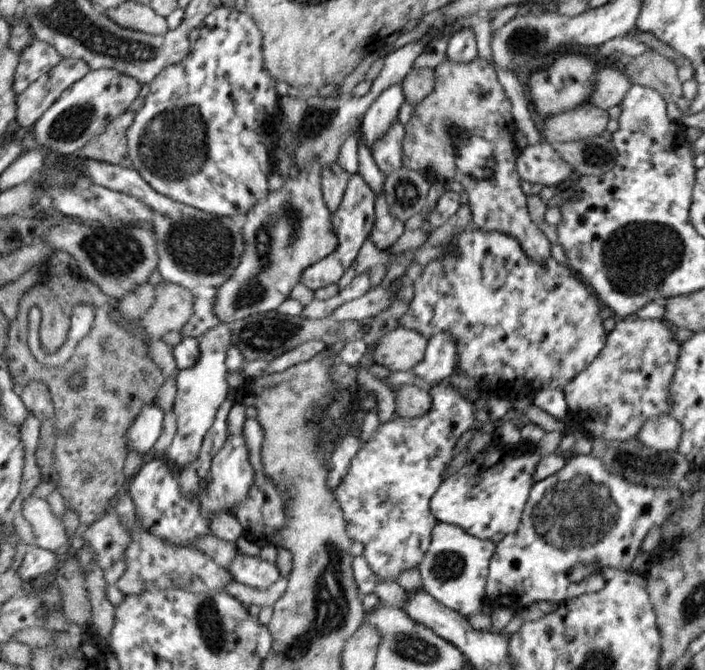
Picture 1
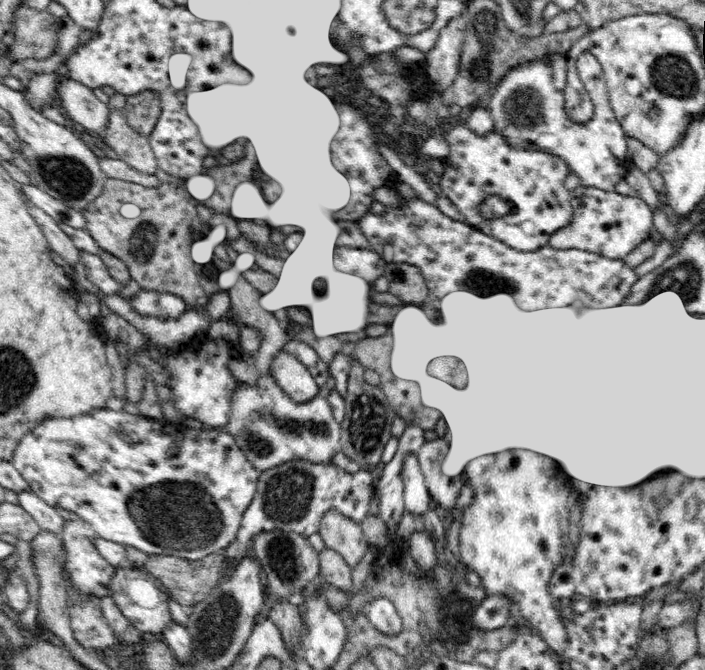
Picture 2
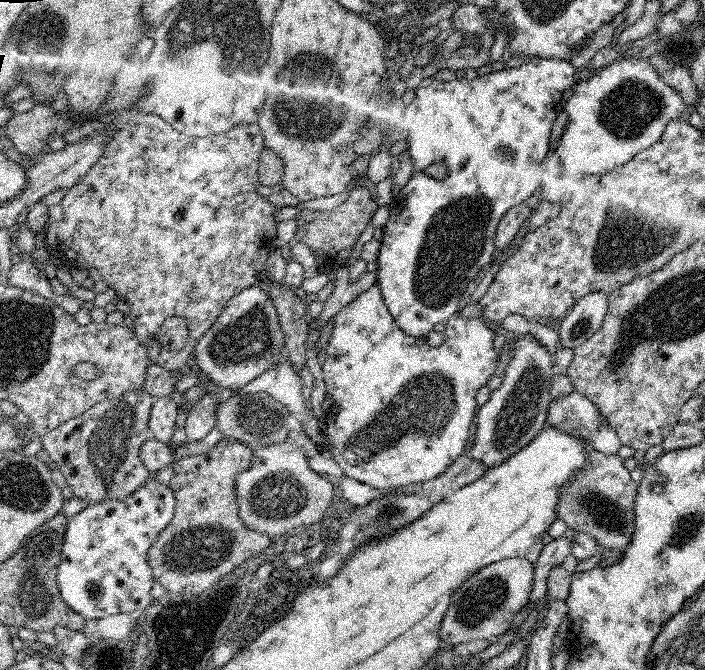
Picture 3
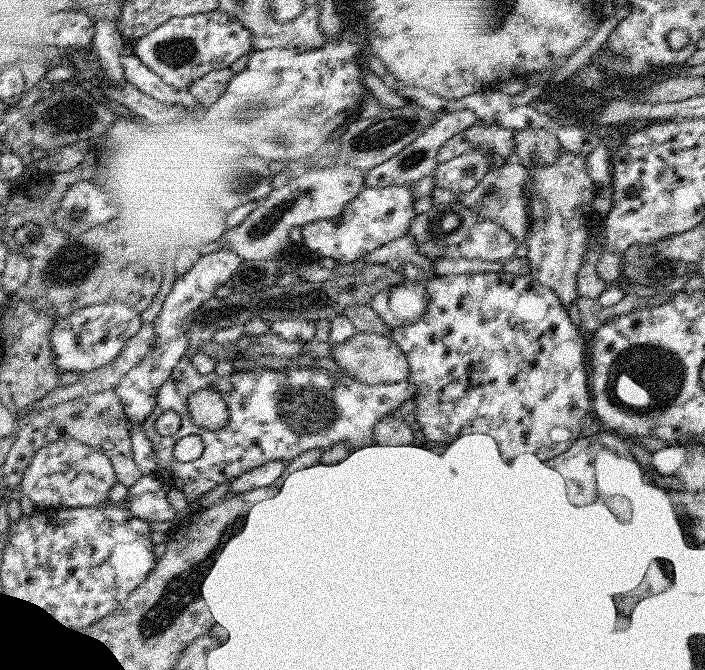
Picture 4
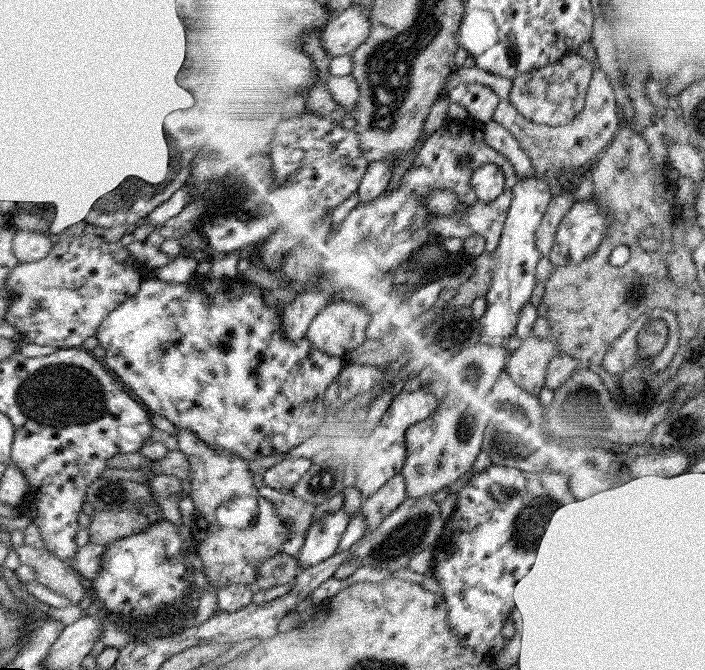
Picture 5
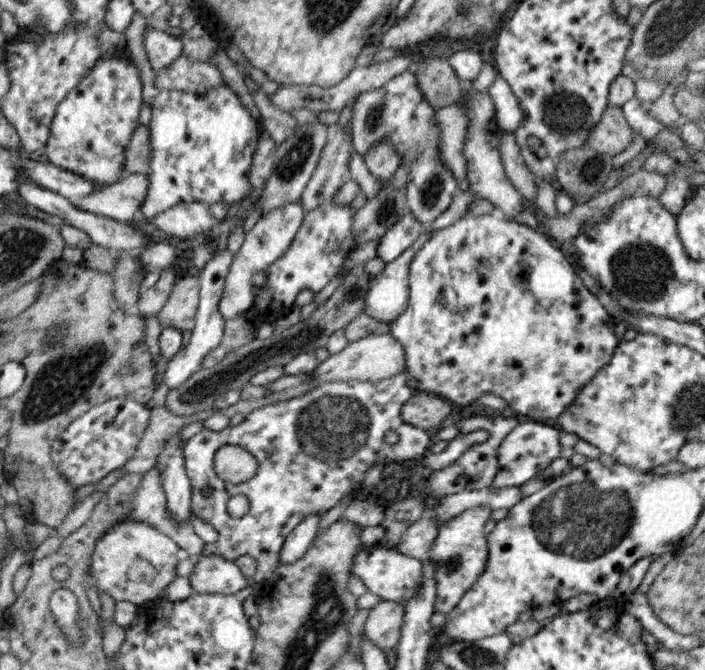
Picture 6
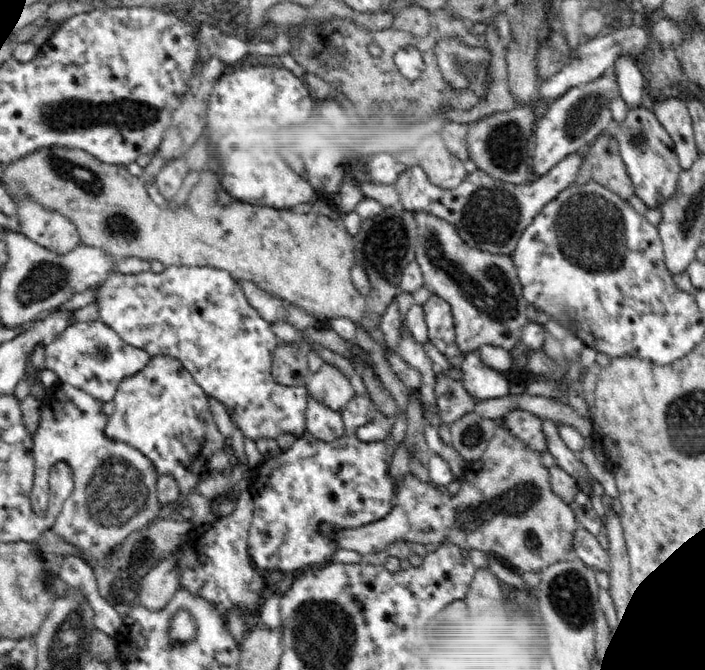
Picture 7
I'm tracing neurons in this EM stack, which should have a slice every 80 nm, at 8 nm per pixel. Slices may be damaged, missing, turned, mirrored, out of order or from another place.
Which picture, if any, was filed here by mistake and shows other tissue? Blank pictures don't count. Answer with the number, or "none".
3

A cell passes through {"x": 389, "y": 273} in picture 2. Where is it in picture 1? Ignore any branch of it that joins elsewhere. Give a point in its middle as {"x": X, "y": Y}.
{"x": 413, "y": 402}

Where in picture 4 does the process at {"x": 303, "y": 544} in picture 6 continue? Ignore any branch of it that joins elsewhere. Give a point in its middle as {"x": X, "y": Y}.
{"x": 262, "y": 478}

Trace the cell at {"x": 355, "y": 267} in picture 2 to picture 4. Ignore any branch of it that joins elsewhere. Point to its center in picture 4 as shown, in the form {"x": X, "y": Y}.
{"x": 378, "y": 361}

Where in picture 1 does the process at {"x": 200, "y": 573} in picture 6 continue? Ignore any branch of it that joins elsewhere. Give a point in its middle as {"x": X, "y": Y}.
{"x": 253, "y": 571}

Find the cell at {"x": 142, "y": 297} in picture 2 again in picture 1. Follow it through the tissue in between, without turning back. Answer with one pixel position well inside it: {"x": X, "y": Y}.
{"x": 390, "y": 154}

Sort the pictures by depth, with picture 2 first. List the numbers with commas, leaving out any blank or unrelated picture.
2, 7, 1, 5, 4, 6

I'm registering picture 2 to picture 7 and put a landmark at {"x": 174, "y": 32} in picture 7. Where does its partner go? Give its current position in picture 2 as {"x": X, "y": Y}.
{"x": 608, "y": 580}

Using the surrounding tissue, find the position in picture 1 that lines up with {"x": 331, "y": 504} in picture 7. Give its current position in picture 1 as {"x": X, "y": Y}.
{"x": 519, "y": 301}

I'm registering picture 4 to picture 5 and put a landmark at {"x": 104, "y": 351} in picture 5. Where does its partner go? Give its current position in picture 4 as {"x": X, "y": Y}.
{"x": 581, "y": 419}

